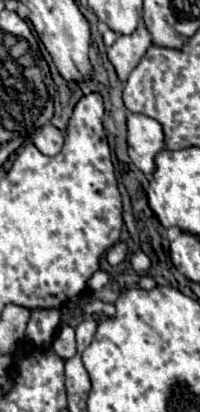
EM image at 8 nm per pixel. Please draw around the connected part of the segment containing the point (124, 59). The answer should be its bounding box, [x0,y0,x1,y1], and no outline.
[108,23,152,83]

